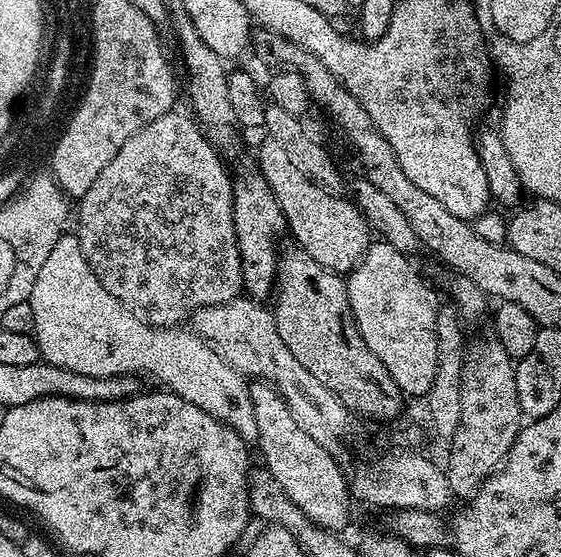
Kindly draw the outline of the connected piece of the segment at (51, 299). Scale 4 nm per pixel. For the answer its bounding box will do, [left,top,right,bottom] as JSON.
[28,233,257,444]

